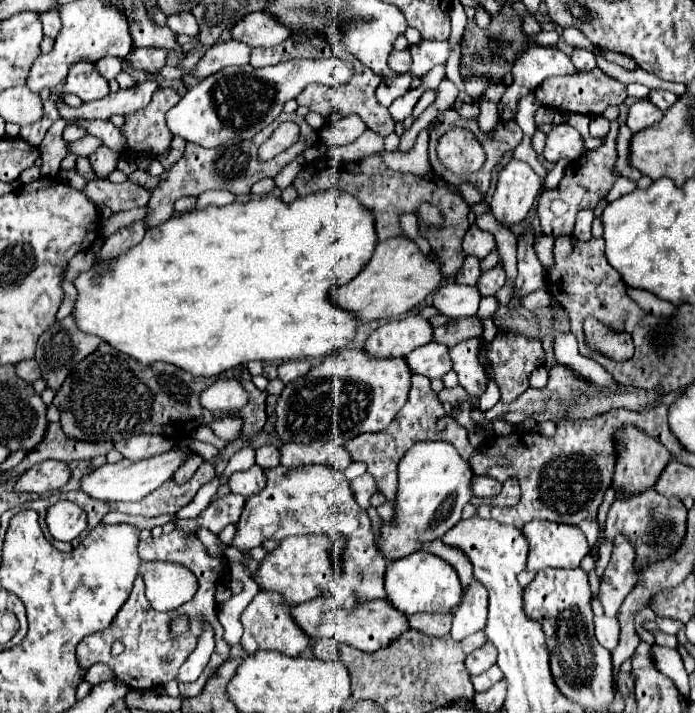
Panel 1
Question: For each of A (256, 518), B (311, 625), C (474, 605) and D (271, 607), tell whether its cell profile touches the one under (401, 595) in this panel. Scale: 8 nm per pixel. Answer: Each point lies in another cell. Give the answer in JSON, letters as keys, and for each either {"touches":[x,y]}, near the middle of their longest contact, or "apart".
{"A":{"touches":[383,579]},"B":{"touches":[396,607]},"C":{"touches":[461,597]},"D":"apart"}

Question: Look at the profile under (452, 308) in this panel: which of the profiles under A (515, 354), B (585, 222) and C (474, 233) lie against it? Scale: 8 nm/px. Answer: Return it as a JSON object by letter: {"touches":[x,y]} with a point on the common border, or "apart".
{"A":"apart","B":"apart","C":"apart"}

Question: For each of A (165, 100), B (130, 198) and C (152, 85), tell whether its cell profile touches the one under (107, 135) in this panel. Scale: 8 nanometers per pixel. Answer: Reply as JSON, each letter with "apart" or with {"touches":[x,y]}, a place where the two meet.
{"A":{"touches":[125,140]},"B":"apart","C":{"touches":[90,119]}}

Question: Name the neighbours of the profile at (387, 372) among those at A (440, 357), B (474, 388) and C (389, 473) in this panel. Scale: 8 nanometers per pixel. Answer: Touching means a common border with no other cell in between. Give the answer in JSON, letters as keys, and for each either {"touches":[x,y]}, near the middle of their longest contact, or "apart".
{"A":{"touches":[408,365]},"B":"apart","C":{"touches":[390,421]}}

